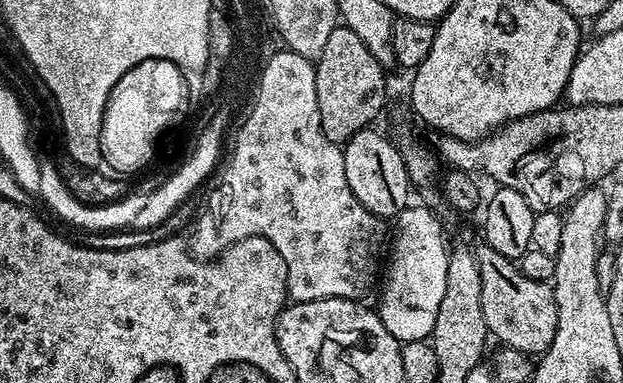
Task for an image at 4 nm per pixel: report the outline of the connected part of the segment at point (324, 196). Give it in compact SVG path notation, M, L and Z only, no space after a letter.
M300 54L277 56L269 64L265 80L261 82L261 99L253 99L249 105L250 113L238 132L238 141L222 172L222 181L215 186L206 209L203 212L201 209L195 219L188 247L199 260L214 260L244 238L263 236L280 250L288 266L286 294L293 303L303 304L333 296L361 301L362 295L374 283L379 283L384 249L388 244L388 224L383 217L367 210L348 186L342 148L326 137L320 122L315 67L315 61Z

